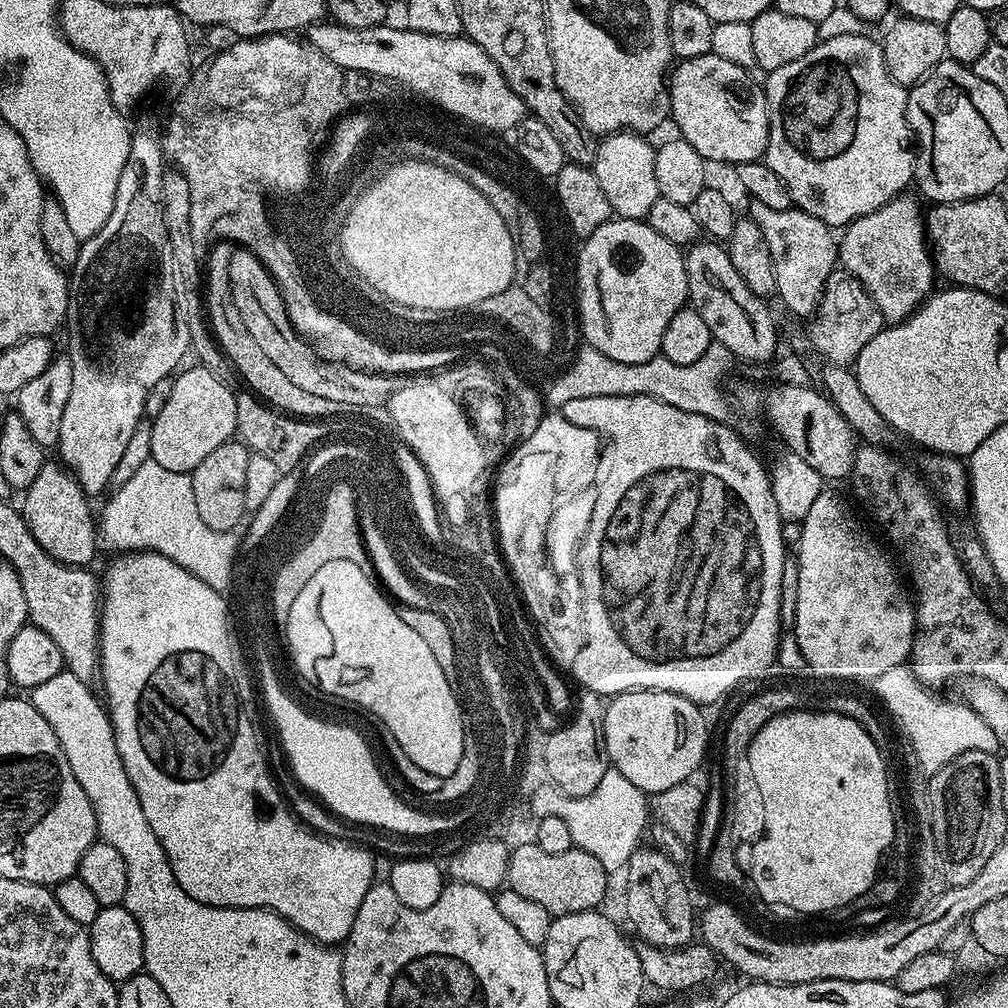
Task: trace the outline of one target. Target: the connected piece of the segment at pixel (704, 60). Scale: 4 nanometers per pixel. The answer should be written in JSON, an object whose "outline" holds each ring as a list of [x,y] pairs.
{"outline":[[[712,51],[702,54],[698,58],[681,60],[671,69],[670,83],[668,85],[668,97],[670,98],[670,106],[672,107],[670,113],[671,123],[676,123],[676,128],[680,131],[677,132],[679,139],[690,142],[690,146],[694,146],[694,150],[698,150],[698,154],[702,154],[704,161],[712,162],[712,160],[717,160],[720,164],[735,166],[745,164],[751,160],[760,160],[763,157],[766,146],[768,145],[768,103],[764,97],[763,87],[759,83],[755,84],[752,81],[752,75],[753,73],[749,69],[738,66],[734,62],[728,61],[727,58],[722,58],[718,54],[714,54]]]}

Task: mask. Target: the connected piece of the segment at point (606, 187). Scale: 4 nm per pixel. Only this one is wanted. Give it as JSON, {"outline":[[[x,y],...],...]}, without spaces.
{"outline":[[[614,132],[603,137],[596,149],[594,171],[598,185],[606,194],[613,213],[622,220],[644,220],[650,214],[650,206],[661,197],[658,181],[654,178],[656,148],[651,139],[635,132]]]}

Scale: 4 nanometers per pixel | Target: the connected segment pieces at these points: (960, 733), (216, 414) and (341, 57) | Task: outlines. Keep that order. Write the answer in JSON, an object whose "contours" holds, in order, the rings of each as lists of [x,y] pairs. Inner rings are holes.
{"contours":[[[[893,670],[878,674],[875,680],[871,681],[870,688],[876,691],[876,696],[884,703],[885,710],[896,719],[897,726],[912,743],[912,752],[920,763],[921,773],[937,772],[963,752],[995,753],[1000,748],[993,731],[974,709],[952,698],[939,700],[935,691],[925,688],[922,684],[910,682],[907,671]]],[[[185,367],[173,379],[170,399],[152,420],[150,434],[152,460],[158,462],[158,466],[166,466],[166,470],[189,474],[202,458],[233,439],[236,432],[236,392],[228,389],[213,369],[195,367]]],[[[321,22],[307,29],[306,40],[311,48],[322,58],[330,58],[334,66],[344,69],[345,73],[353,74],[358,68],[368,71],[382,72],[397,77],[416,88],[421,101],[429,100],[441,113],[471,126],[473,129],[485,128],[488,132],[511,133],[524,121],[526,109],[522,98],[514,94],[514,90],[506,82],[502,70],[473,40],[461,34],[459,36],[431,36],[415,32],[413,28],[401,26],[391,28],[391,23],[377,24],[375,28],[343,28],[335,22]]]]}

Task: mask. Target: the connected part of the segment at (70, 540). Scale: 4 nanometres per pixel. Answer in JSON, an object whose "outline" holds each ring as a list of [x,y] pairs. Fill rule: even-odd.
{"outline":[[[45,462],[38,478],[23,493],[22,515],[46,554],[63,564],[82,568],[91,565],[96,556],[98,520],[94,512],[92,516],[92,508],[88,505],[89,493],[78,481],[76,473],[63,463],[55,463]]]}

